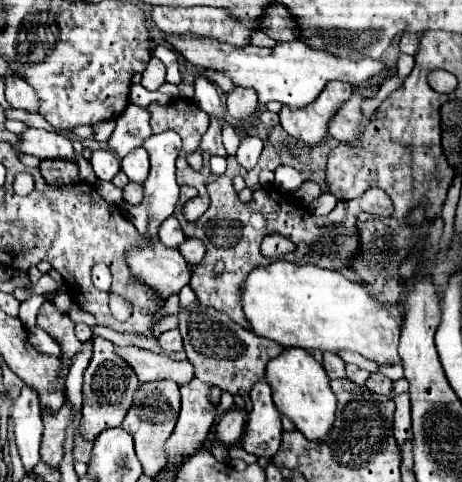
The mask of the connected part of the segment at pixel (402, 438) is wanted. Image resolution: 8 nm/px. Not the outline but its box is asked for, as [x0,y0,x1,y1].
[393,393,411,445]

